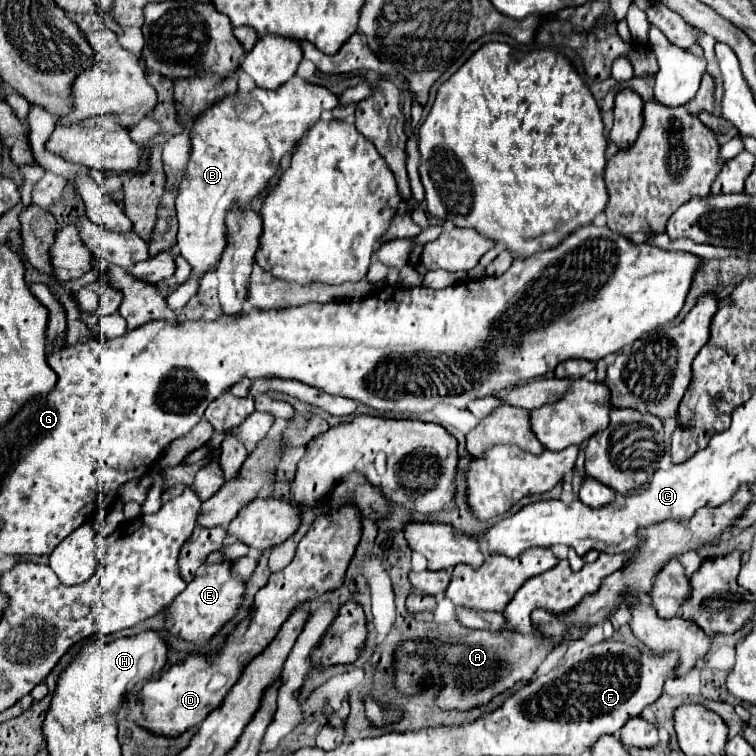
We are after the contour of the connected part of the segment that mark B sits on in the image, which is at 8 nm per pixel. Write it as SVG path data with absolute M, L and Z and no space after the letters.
M293 75L273 91L255 87L243 95L227 95L195 119L189 129L193 145L189 171L175 201L179 219L177 245L191 265L191 275L167 297L169 309L177 311L185 307L189 299L197 295L201 277L213 271L221 261L227 247L225 217L231 211L231 205L241 209L249 207L251 199L259 195L277 173L281 159L287 153L293 153L311 125L337 103L339 97L327 87L307 83L303 77Z

